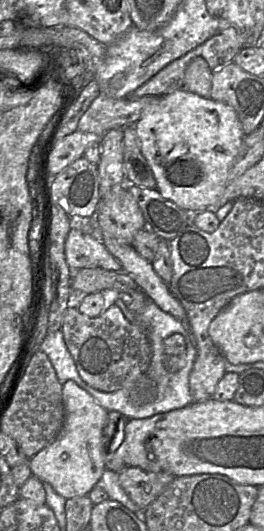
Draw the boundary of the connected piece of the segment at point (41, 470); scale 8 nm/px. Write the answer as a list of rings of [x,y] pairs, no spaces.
[[[68,380],[62,389],[64,403],[64,423],[55,441],[42,449],[29,460],[32,476],[36,476],[43,483],[49,483],[52,488],[66,500],[86,496],[96,486],[105,468],[102,456],[102,431],[107,421],[108,411],[100,406],[96,400],[75,381]]]

